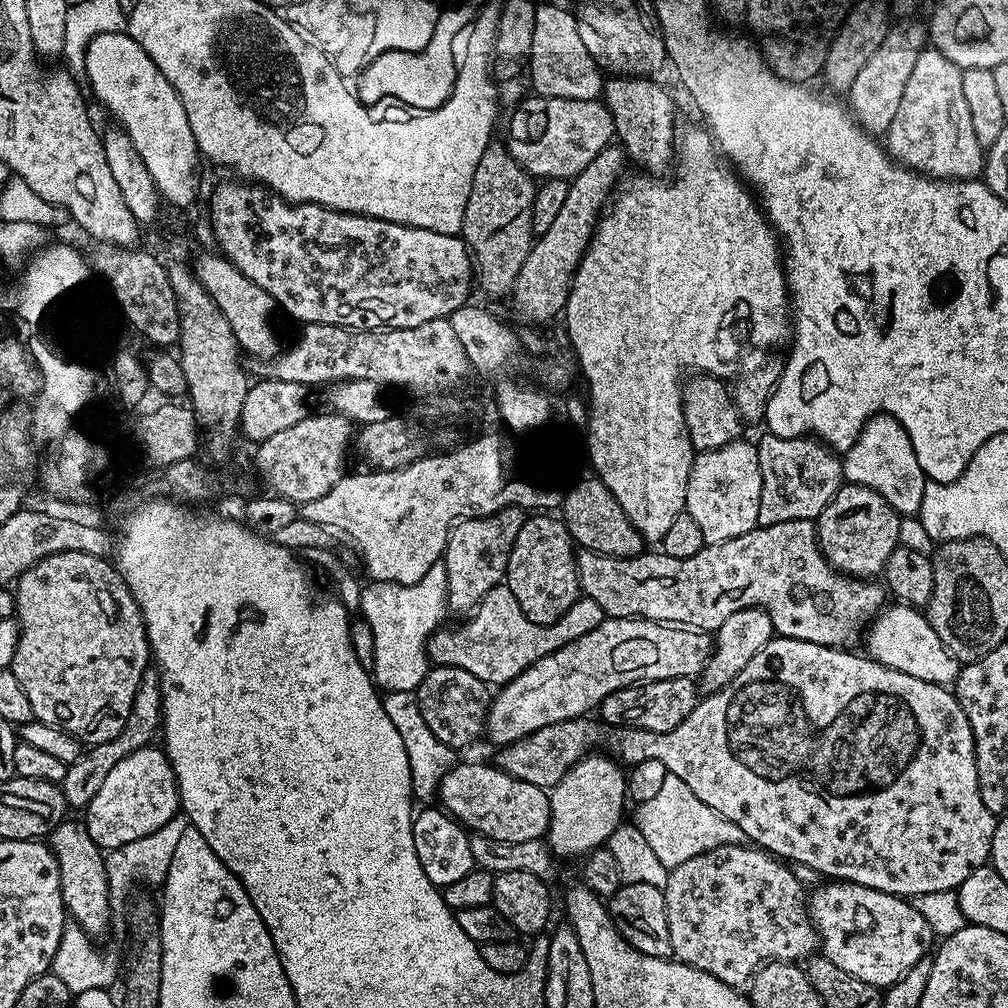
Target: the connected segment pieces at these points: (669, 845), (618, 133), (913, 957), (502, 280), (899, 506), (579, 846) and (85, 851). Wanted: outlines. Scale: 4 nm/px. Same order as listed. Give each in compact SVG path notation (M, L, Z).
M667 776L663 785L659 788L659 793L653 799L635 805L636 817L634 823L638 830L642 830L646 842L653 847L654 854L670 870L682 866L682 862L694 858L694 854L702 854L706 850L714 850L718 846L727 844L743 844L746 837L734 822L722 818L682 778L677 776Z
M613 75L604 81L602 102L608 107L612 119L612 131L619 147L624 149L627 159L631 163L633 160L640 167L637 169L643 170L645 173L664 174L674 164L674 149L678 144L678 127L676 128L676 116L672 113L672 100L668 97L667 90L652 80L655 79L643 76Z
M832 880L824 882L821 888L816 888L813 892L811 889L808 896L808 917L816 928L818 944L824 957L834 962L838 970L846 970L846 974L854 974L854 978L870 982L870 986L881 990L888 989L891 984L902 979L919 960L929 955L934 944L930 925L905 897L853 884L851 880Z
M485 147L474 170L474 182L470 186L470 198L466 198L466 210L462 218L460 232L474 265L474 280L488 296L507 297L518 278L518 270L522 270L522 262L526 262L526 254L530 254L534 243L531 228L531 207L534 206L537 185L533 177L508 152L507 147Z
M881 414L870 417L852 449L843 453L842 459L847 483L870 486L870 490L882 494L882 498L886 498L901 517L919 513L926 477L906 430L894 416Z
M589 754L550 789L550 826L546 843L557 857L583 857L592 849L607 845L610 834L625 819L626 772L611 755Z
M66 818L50 833L50 847L58 858L58 874L62 886L64 911L90 937L99 938L108 932L114 909L108 893L105 853L90 838L83 819Z

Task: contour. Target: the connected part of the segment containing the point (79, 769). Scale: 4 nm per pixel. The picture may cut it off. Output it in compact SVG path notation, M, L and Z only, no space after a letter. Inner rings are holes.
M149 670L144 673L142 682L138 686L138 694L134 694L134 706L130 710L130 718L126 722L126 726L113 740L105 744L91 745L73 764L68 765L62 787L69 809L87 809L94 794L98 794L102 782L106 782L106 774L110 774L110 770L114 770L114 766L118 766L118 762L122 762L122 758L134 754L139 748L149 747L155 741L152 740L155 736L157 739L162 728L163 711L160 674L155 670Z

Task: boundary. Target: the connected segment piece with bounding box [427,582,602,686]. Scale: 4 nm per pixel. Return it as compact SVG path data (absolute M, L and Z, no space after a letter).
M502 582L483 596L464 624L452 628L442 626L432 633L427 642L428 659L435 667L454 666L469 671L484 684L503 686L534 666L538 658L546 658L546 654L554 654L554 650L582 638L582 634L590 634L601 619L598 602L581 595L554 623L530 622L530 618L522 614L518 598L514 598L507 583Z

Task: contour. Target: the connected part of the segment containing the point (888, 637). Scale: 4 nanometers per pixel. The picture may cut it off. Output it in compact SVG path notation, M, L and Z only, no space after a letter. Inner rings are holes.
M896 602L893 605L893 608L885 607L867 629L867 655L880 664L885 664L887 668L905 672L914 678L922 678L922 682L955 685L956 675L962 667L961 661L948 651L942 638L934 634L934 626L930 626L927 615L921 609L903 602Z

